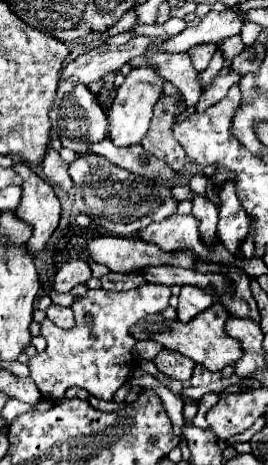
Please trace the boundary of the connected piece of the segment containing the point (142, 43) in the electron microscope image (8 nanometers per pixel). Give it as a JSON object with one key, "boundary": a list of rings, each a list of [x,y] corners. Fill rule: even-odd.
{"boundary":[[[137,36],[123,46],[101,44],[101,46],[93,48],[91,52],[85,52],[85,54],[77,56],[75,60],[67,62],[61,70],[61,78],[75,78],[81,84],[91,84],[95,80],[101,80],[105,74],[119,70],[123,64],[127,64],[135,56],[145,54],[145,50],[151,42],[161,42],[161,40],[163,38]]]}

